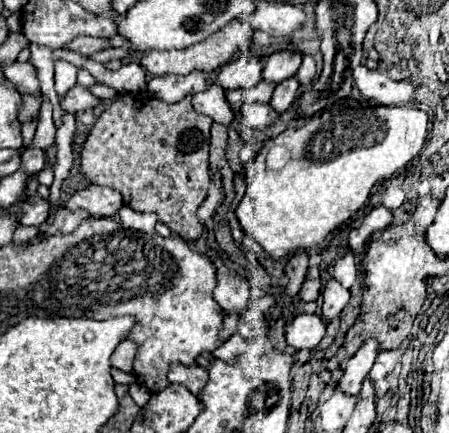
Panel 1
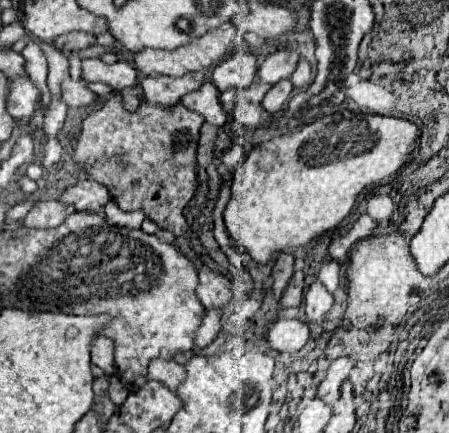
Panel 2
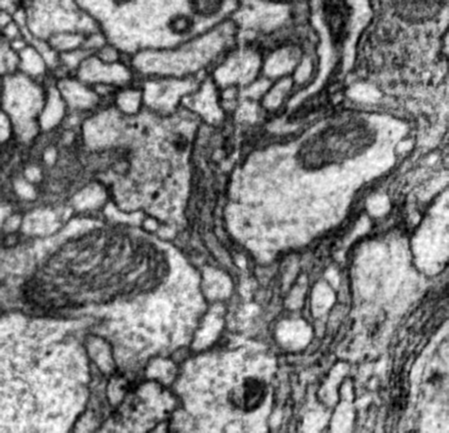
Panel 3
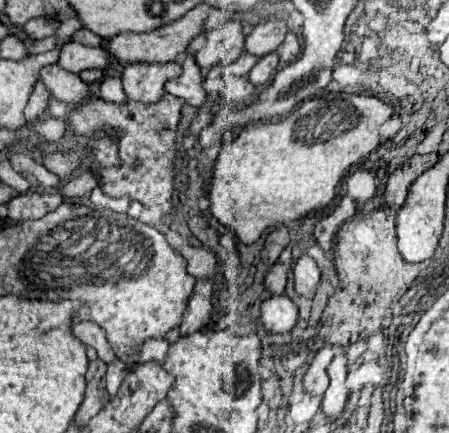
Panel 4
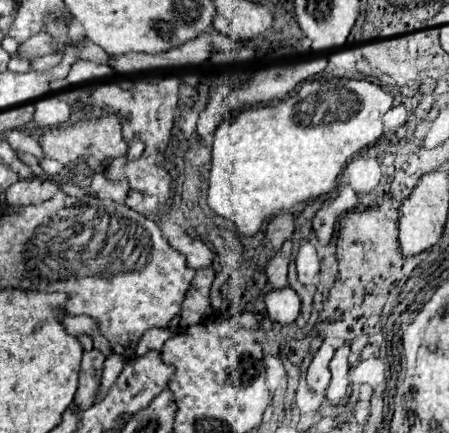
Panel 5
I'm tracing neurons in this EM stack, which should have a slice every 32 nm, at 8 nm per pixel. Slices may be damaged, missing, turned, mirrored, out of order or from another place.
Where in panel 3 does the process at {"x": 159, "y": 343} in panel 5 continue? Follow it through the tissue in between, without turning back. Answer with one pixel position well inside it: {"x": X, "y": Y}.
{"x": 162, "y": 369}

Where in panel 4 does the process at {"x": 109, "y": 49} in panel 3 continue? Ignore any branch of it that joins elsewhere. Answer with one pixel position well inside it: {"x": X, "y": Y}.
{"x": 85, "y": 37}

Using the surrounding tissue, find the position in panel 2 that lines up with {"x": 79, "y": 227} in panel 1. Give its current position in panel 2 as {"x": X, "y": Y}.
{"x": 66, "y": 221}

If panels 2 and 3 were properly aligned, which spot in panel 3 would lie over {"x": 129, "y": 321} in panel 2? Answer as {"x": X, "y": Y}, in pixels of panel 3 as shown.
{"x": 130, "y": 321}

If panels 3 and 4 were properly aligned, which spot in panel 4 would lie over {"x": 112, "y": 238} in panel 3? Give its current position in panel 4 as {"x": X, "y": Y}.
{"x": 101, "y": 223}

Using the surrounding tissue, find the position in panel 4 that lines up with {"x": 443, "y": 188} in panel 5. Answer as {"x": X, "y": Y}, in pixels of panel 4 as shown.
{"x": 436, "y": 197}

